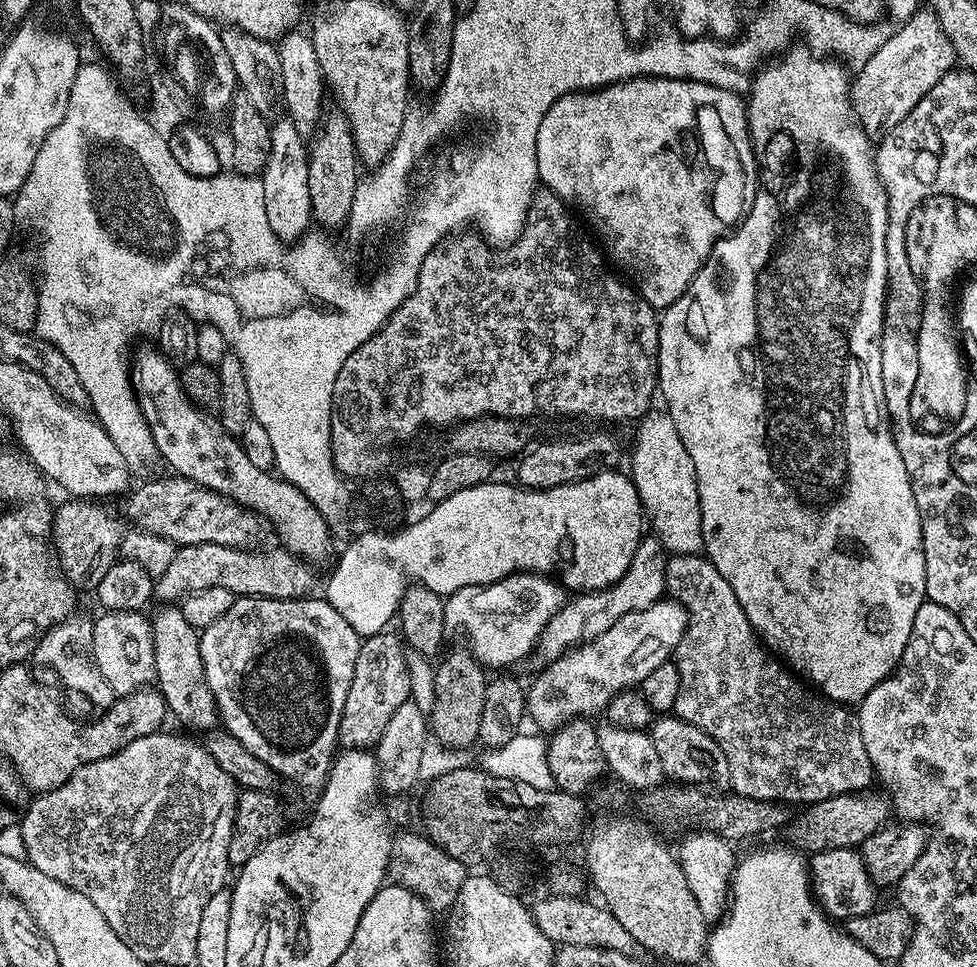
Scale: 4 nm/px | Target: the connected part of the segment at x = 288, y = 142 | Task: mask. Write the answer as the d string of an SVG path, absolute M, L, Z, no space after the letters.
M281 118L277 124L271 125L267 152L268 157L265 158L265 166L259 177L264 191L266 222L270 222L270 230L274 230L280 241L295 242L309 231L313 223L307 182L309 145L305 137L298 134L291 120Z

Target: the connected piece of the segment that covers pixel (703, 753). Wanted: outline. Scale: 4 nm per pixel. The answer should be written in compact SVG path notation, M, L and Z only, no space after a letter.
M660 714L650 725L650 735L654 750L658 750L658 759L669 781L680 786L724 786L730 781L730 762L722 754L722 746L710 738L698 726L678 718L675 714Z

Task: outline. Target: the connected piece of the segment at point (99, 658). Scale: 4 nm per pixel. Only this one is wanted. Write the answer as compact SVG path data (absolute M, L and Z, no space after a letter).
M105 612L92 620L92 657L102 670L102 678L110 682L117 697L125 696L153 683L154 648L152 626L144 612Z

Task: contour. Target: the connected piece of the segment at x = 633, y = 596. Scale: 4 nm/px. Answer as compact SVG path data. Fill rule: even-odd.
M645 535L638 550L634 550L634 558L621 580L600 592L573 595L560 608L560 612L554 614L550 622L546 622L546 630L542 630L534 649L535 659L540 659L539 663L544 666L552 664L569 650L579 648L582 644L590 644L594 638L598 638L598 634L606 634L606 630L610 630L610 626L614 626L618 618L626 618L626 614L646 610L650 605L658 603L665 595L664 583L668 561L669 557L662 542L656 539L655 535Z

